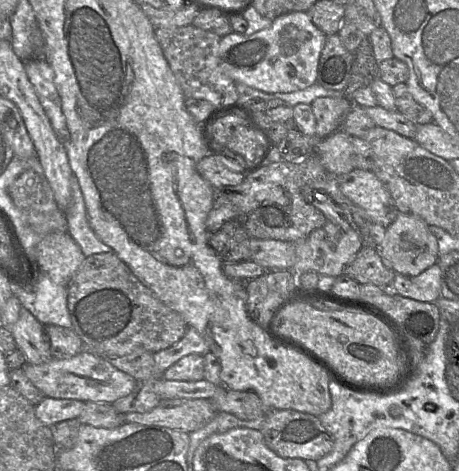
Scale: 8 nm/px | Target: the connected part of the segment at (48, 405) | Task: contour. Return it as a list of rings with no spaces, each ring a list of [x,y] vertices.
[[[45,397],[36,405],[35,414],[45,425],[52,426],[63,420],[78,418],[85,403],[76,399]]]

